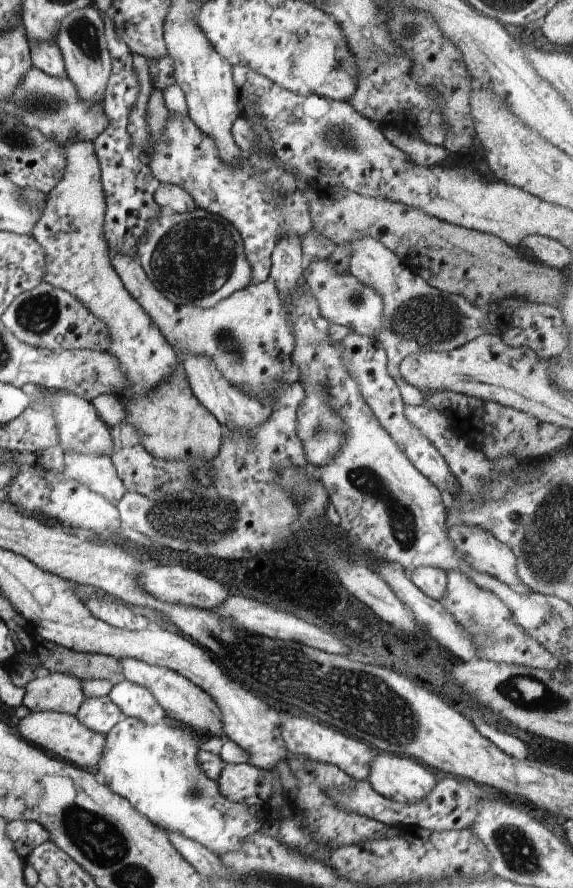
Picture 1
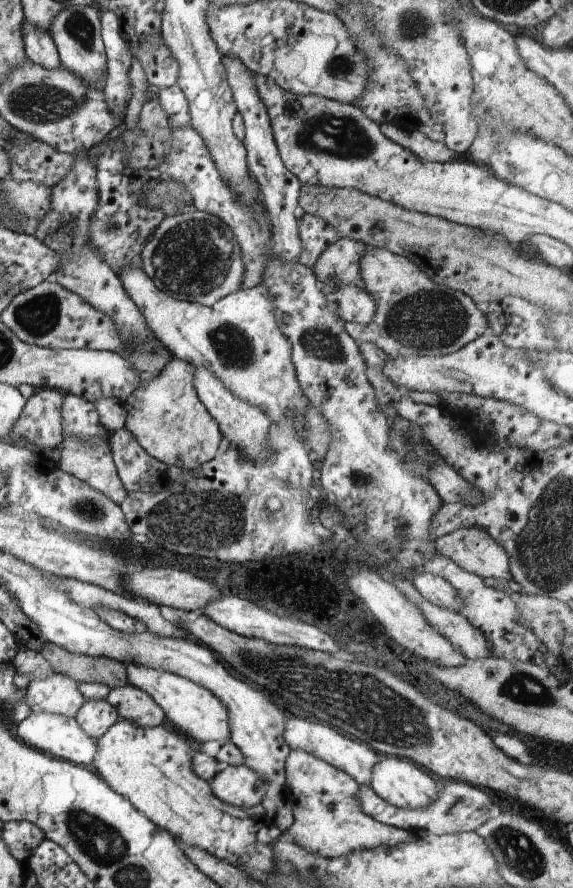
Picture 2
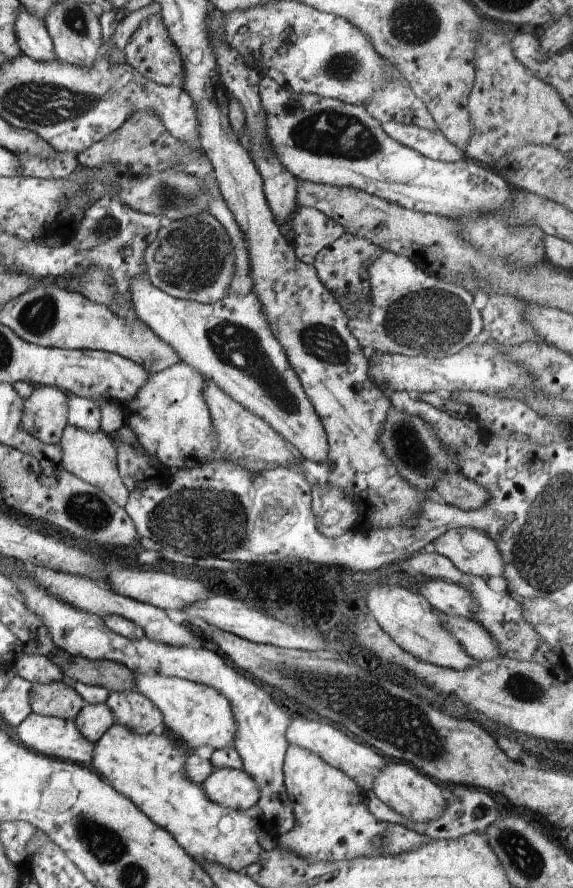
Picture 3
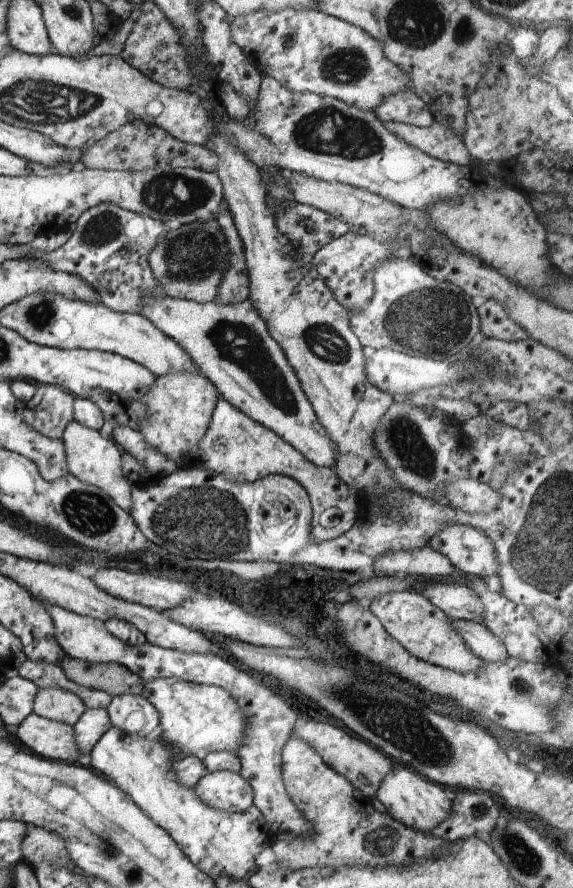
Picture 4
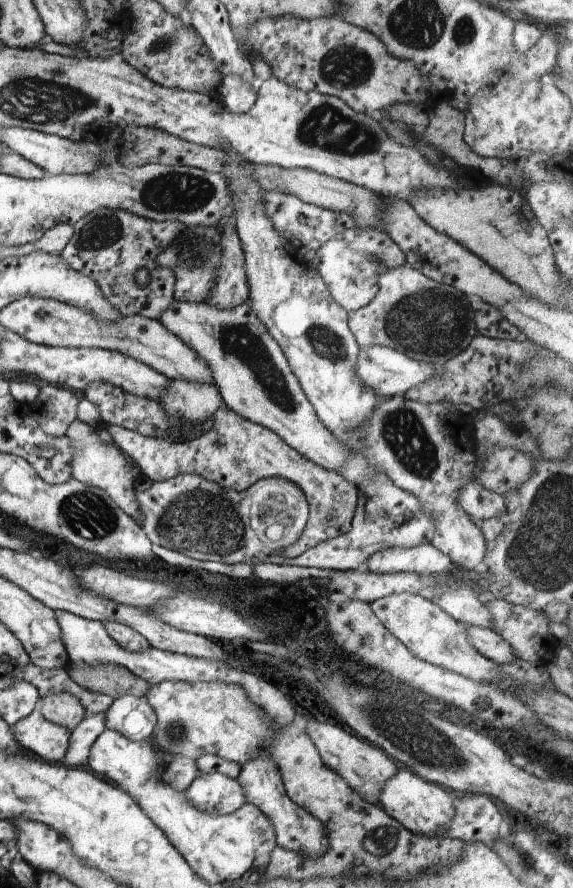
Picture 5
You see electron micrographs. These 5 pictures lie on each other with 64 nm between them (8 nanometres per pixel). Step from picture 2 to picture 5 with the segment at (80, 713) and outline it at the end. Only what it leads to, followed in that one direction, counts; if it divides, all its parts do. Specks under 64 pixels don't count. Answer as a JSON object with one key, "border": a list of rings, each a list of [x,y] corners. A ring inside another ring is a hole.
{"border":[[[104,713],[83,715],[83,720],[70,732],[69,744],[61,763],[71,768],[85,766],[93,740],[105,729]]]}

